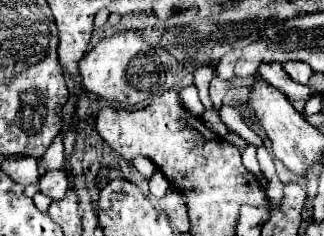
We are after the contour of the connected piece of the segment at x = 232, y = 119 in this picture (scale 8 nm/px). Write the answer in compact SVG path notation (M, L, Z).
M224 106L224 124L226 124L232 132L236 132L240 138L244 138L248 144L252 144L252 146L262 146L262 138L260 138L258 134L254 134L254 132L244 124L244 120L242 120L242 116L240 116L240 112L238 112L236 108Z

